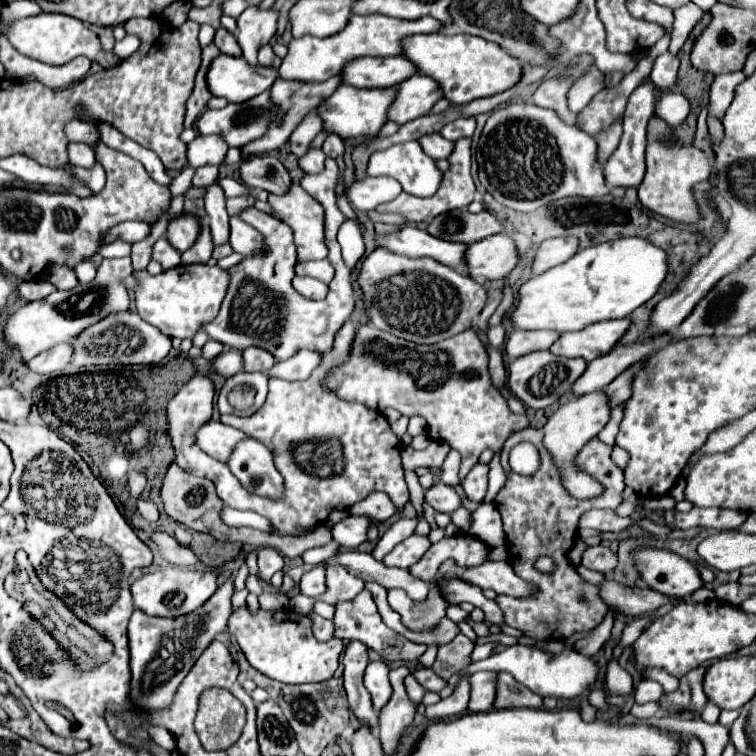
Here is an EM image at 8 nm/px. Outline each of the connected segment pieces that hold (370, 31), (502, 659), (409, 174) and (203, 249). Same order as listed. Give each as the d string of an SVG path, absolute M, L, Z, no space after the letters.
M351 15L349 25L339 31L337 35L319 39L319 37L303 37L303 39L291 39L289 53L283 59L279 67L279 77L287 81L303 81L303 83L321 83L331 79L333 75L339 75L345 63L359 59L359 57L391 57L401 55L403 47L401 41L411 35L419 33L439 33L443 29L443 23L433 17L423 17L415 21L407 19L395 19L387 15Z
M513 645L507 647L505 651L487 657L485 661L477 661L471 663L469 667L465 667L459 673L453 675L448 680L448 685L439 694L442 699L449 697L457 683L465 675L471 675L475 671L509 671L519 683L523 683L525 687L529 687L533 693L541 695L541 697L577 697L581 695L587 687L591 687L595 683L597 677L597 663L591 657L585 657L581 653L577 653L575 649L565 649L559 655L551 655L533 647L525 647L525 645Z
M417 141L393 145L385 151L373 153L367 175L395 177L403 191L415 197L431 197L441 185L441 171L437 163L425 155Z
M203 221L203 231L197 239L197 243L181 255L182 265L191 265L191 263L207 263L211 259L213 243L211 243L211 233L207 229L207 223Z

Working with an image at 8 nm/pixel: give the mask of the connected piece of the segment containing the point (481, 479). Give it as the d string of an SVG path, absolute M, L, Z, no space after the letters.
M477 463L469 475L461 481L465 493L469 499L473 501L483 501L485 493L487 493L487 473L489 473L489 463Z

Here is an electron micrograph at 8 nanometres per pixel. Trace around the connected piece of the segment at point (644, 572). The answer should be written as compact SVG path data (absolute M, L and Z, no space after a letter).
M641 549L637 551L635 561L643 581L659 593L685 597L705 585L697 567L675 553L663 549Z

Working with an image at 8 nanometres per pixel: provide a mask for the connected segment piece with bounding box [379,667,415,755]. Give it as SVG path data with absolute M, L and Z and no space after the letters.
M395 667L389 673L391 685L393 685L393 697L385 705L385 709L379 713L379 741L385 755L393 755L401 743L401 733L413 723L415 717L415 705L409 701L403 679L411 671L405 667Z

